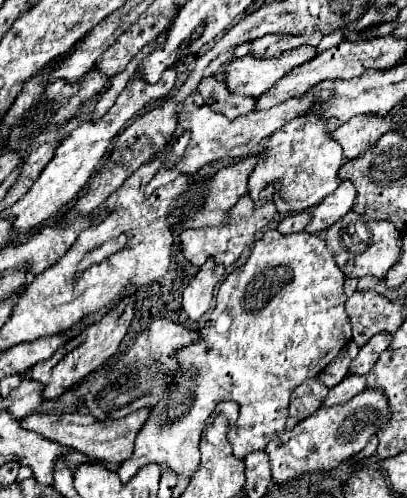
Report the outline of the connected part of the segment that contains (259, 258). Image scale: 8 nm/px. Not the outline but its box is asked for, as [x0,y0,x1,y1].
[120,230,352,482]

